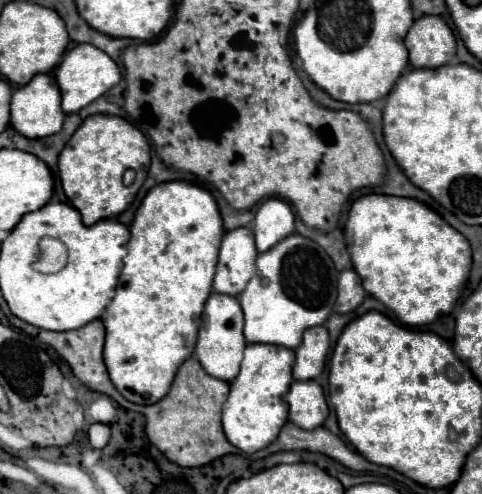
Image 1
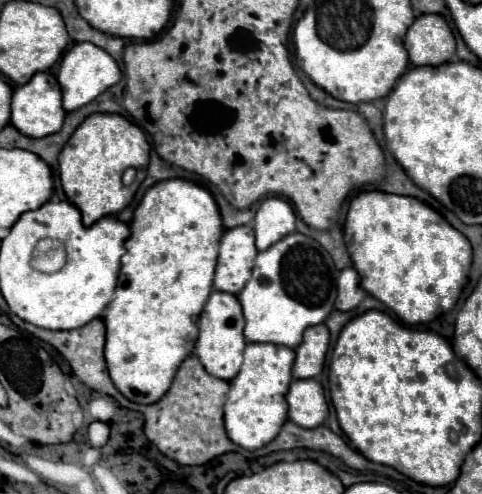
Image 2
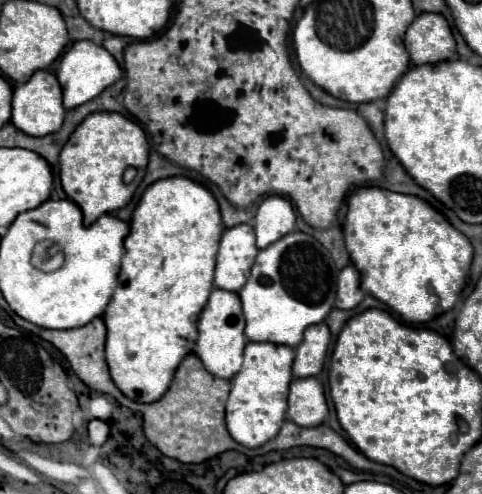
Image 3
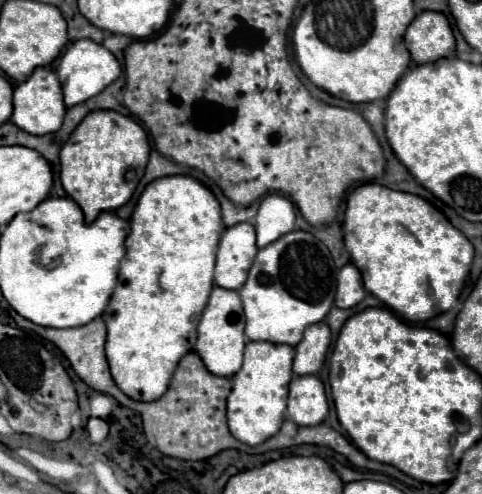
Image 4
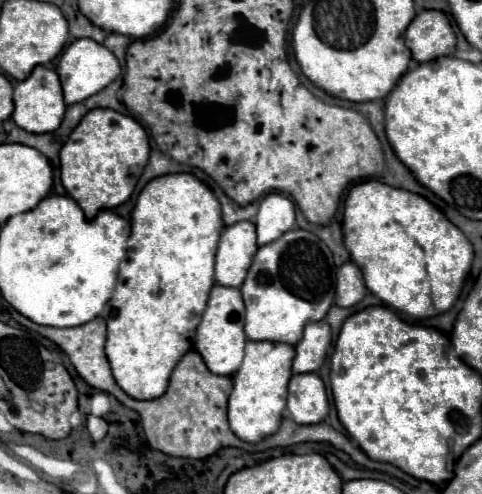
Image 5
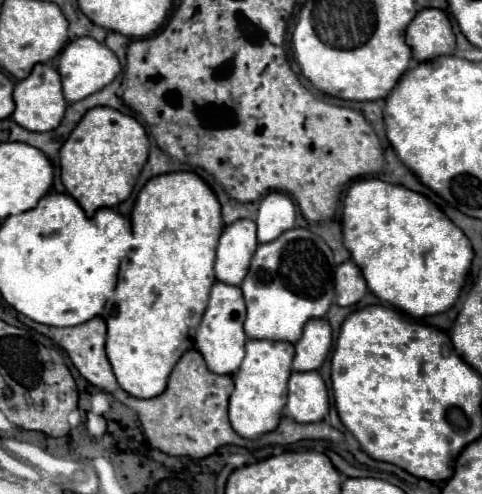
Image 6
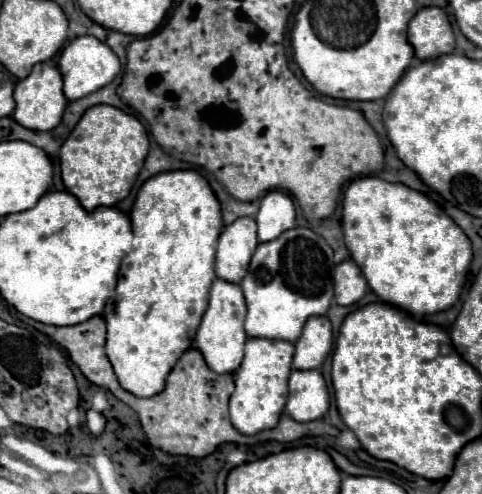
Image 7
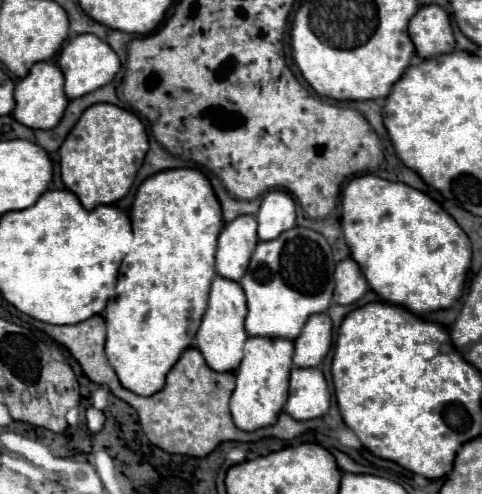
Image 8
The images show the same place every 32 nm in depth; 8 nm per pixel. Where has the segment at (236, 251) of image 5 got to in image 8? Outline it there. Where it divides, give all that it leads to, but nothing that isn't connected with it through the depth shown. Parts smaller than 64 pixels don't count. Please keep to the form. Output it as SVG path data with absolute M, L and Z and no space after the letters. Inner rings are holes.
M238 216L224 224L218 238L216 252L216 272L230 280L240 280L248 268L248 260L258 244L254 216Z

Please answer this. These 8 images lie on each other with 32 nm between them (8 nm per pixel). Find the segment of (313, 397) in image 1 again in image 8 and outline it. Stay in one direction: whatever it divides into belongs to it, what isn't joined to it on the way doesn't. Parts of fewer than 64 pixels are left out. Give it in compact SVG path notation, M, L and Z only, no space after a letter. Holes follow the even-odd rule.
M292 368L290 396L284 412L294 420L312 420L328 412L330 392L318 368Z

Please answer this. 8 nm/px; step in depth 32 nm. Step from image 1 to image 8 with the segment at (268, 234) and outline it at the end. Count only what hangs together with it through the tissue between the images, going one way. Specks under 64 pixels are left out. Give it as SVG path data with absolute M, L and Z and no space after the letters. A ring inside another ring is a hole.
M272 190L262 198L260 210L256 214L258 220L258 238L274 240L280 232L296 226L296 204L292 196L284 190Z

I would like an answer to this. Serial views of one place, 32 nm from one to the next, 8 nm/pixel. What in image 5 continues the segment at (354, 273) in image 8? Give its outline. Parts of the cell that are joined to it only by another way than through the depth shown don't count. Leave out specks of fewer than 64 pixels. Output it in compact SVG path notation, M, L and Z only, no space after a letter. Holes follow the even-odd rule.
M346 262L336 272L336 304L338 306L354 306L366 294L366 284L360 268L354 262Z

